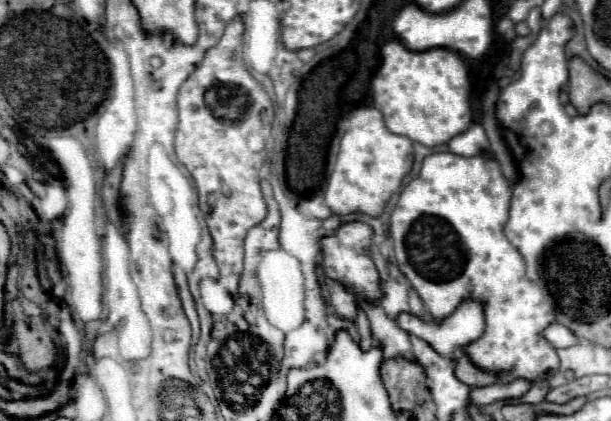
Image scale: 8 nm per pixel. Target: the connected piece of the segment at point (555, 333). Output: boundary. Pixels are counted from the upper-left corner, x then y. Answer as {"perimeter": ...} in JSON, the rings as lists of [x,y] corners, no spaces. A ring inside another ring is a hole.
{"perimeter":[[[553,323],[553,325],[545,327],[543,337],[545,337],[553,347],[569,347],[569,345],[573,345],[573,343],[577,341],[575,335],[573,335],[565,325],[561,325],[561,323]]]}

